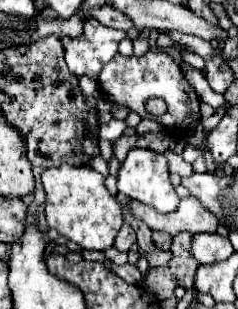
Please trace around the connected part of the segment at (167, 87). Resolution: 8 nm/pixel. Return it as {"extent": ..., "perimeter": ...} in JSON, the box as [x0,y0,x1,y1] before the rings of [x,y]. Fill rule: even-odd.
{"extent":[99,51,201,131],"perimeter":[[[147,51],[141,57],[135,57],[135,55],[125,57],[125,55],[117,53],[109,63],[103,65],[103,69],[99,73],[99,89],[107,101],[111,101],[115,105],[123,105],[123,107],[139,113],[143,119],[153,119],[167,129],[189,131],[201,119],[201,115],[199,115],[201,101],[199,101],[197,93],[191,89],[191,85],[185,81],[179,63],[169,53]],[[151,97],[161,97],[167,101],[169,109],[165,115],[155,117],[145,109],[145,103]]]}

